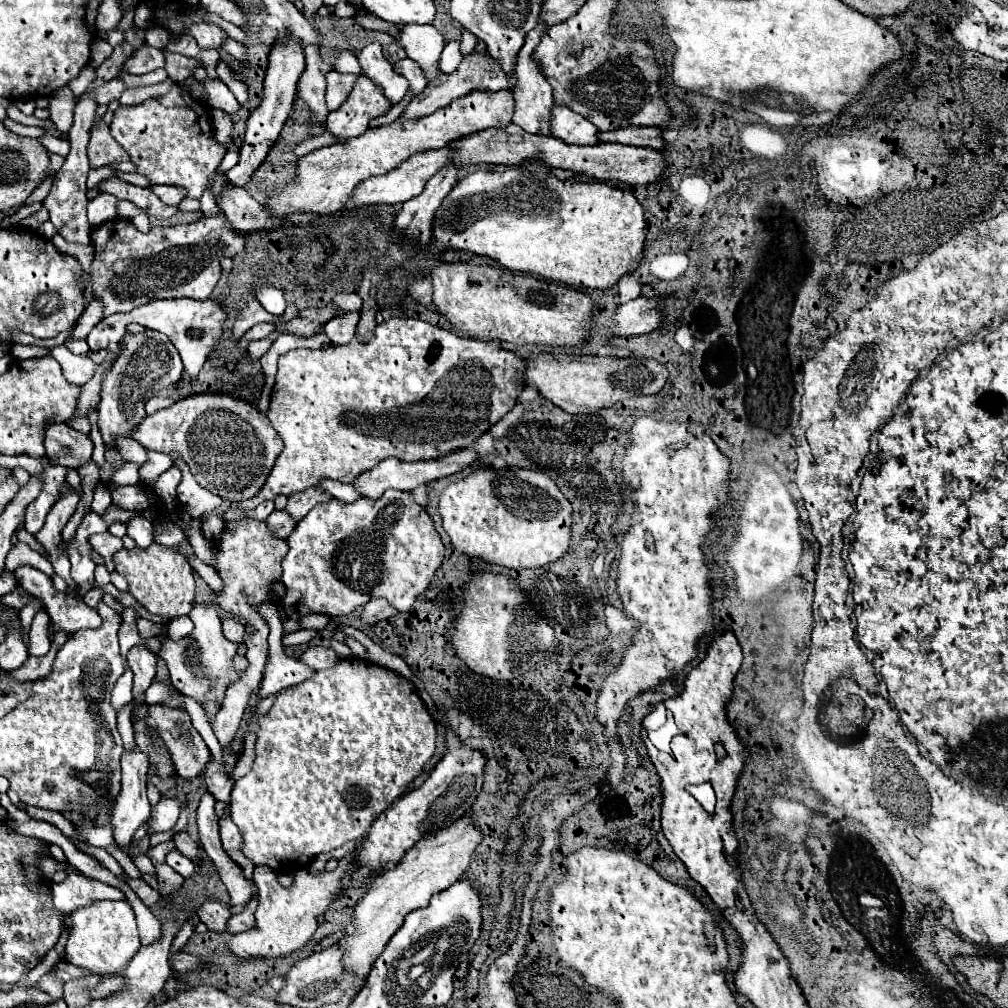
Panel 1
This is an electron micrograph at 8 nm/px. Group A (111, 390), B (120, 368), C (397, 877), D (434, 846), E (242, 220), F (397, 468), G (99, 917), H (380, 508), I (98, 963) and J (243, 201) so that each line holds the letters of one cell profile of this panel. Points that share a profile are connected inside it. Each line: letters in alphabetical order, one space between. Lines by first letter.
A B
C D
E J
F
G I
H

